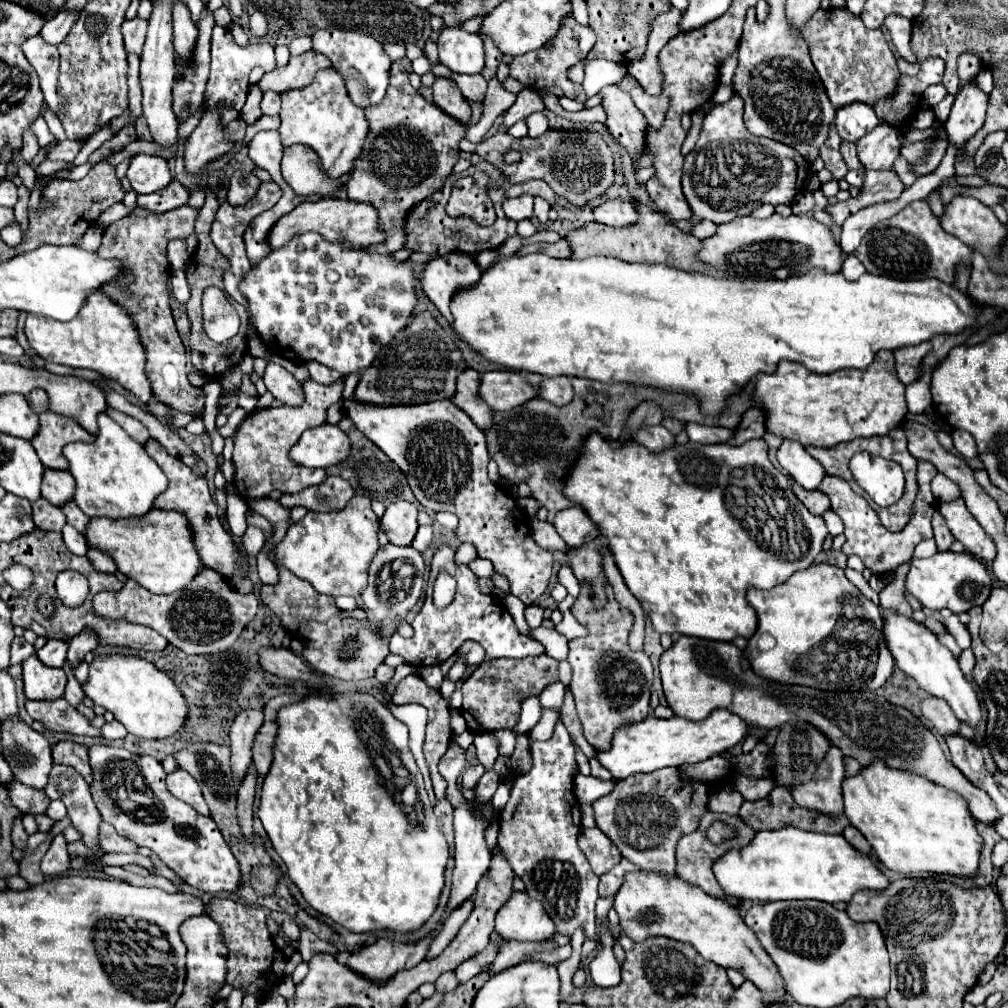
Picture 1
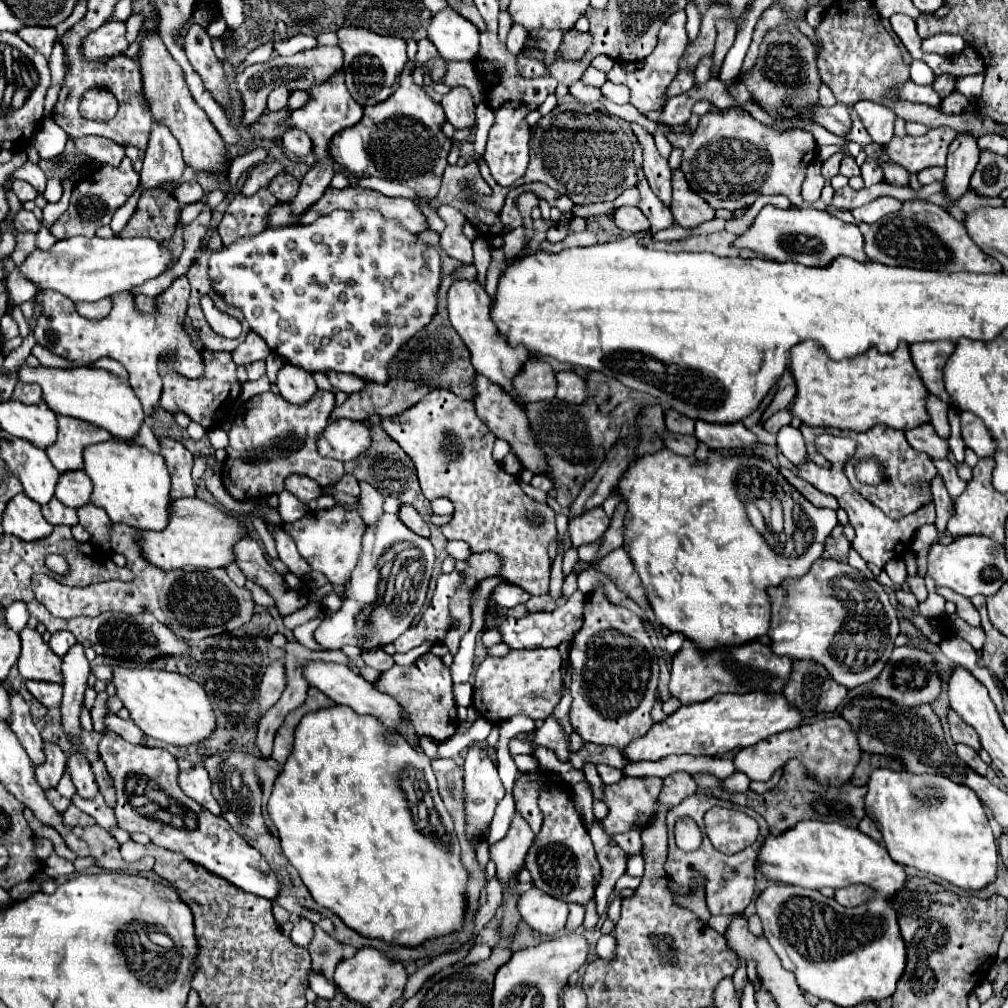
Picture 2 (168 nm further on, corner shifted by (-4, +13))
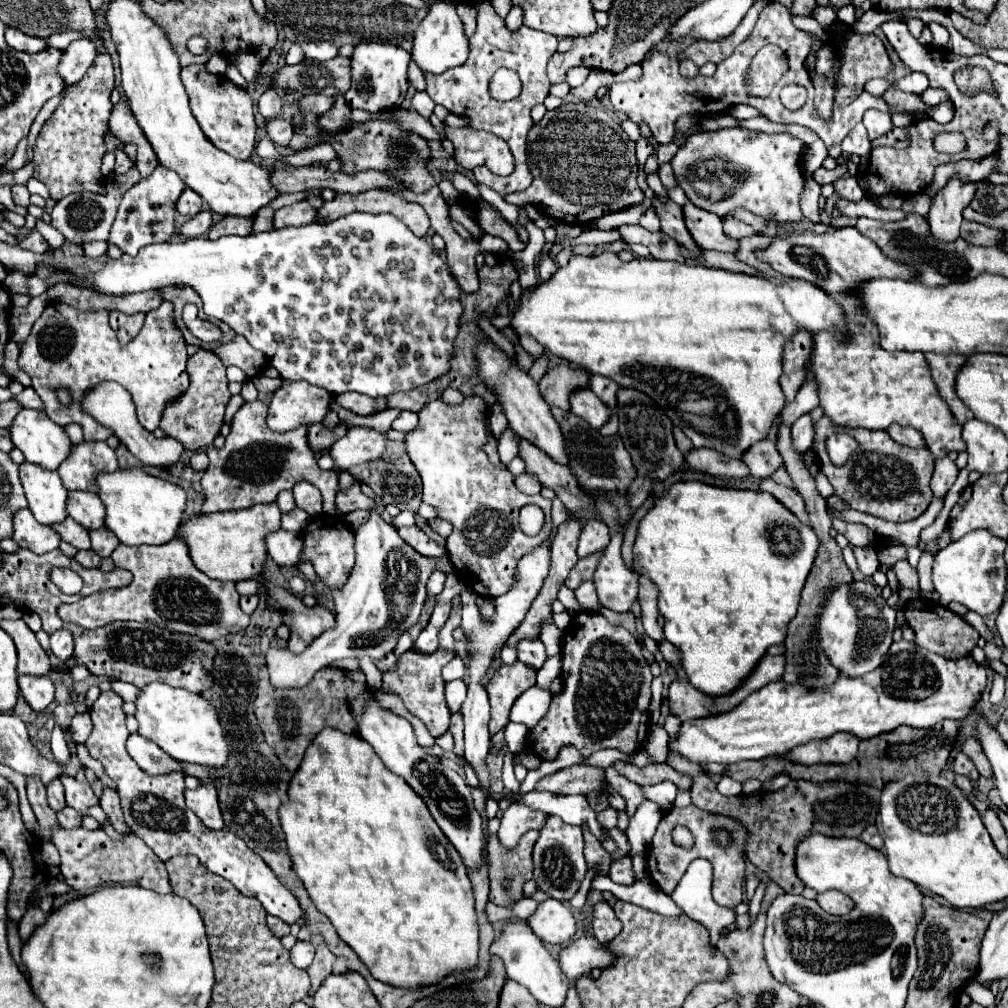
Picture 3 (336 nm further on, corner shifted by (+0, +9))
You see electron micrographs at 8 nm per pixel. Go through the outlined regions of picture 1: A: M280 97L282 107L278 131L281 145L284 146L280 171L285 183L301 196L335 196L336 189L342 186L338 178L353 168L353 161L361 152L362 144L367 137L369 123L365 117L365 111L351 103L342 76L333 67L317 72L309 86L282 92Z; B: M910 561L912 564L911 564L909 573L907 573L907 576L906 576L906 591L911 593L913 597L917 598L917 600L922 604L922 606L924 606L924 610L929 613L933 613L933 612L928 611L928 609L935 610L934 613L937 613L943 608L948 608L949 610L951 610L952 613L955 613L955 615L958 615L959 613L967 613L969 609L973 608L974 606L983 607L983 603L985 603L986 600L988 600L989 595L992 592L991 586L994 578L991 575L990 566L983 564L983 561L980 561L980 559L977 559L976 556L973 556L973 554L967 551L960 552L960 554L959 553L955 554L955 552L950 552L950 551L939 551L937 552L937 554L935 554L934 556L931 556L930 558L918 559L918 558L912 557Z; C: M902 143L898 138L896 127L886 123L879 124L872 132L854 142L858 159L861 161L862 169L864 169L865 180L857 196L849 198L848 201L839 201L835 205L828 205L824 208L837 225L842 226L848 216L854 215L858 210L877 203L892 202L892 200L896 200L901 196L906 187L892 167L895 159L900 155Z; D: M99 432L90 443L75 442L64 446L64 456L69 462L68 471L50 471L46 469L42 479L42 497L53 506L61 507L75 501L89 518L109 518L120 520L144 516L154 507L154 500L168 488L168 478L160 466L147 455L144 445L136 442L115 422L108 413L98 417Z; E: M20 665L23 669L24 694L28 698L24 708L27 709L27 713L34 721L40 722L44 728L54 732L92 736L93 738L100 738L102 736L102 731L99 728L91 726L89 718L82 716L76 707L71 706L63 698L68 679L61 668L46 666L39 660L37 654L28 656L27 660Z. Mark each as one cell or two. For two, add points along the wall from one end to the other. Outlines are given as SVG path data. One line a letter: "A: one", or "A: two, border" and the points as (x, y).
A: two, border (284, 147), (292, 143), (308, 145), (316, 154), (320, 169), (330, 178), (337, 179)
B: one
C: two, border (891, 169), (881, 168), (864, 171)
D: two, border (69, 471), (75, 481), (74, 500)
E: two, border (62, 697), (56, 699), (28, 699)

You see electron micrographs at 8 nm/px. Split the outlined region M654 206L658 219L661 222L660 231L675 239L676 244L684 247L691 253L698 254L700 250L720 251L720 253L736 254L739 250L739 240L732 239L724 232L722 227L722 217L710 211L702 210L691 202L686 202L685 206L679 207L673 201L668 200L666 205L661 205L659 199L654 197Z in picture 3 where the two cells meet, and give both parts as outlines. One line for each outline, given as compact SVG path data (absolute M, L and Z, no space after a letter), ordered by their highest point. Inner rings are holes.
M654 197L653 202L658 219L661 222L660 231L675 239L676 244L680 245L680 247L684 247L691 253L698 254L700 248L693 240L693 236L689 234L682 207L670 200L667 201L666 205L661 205L657 197Z
M691 202L682 207L685 224L689 234L700 250L720 251L720 253L736 254L739 240L732 239L724 232L722 217L710 211L702 210Z

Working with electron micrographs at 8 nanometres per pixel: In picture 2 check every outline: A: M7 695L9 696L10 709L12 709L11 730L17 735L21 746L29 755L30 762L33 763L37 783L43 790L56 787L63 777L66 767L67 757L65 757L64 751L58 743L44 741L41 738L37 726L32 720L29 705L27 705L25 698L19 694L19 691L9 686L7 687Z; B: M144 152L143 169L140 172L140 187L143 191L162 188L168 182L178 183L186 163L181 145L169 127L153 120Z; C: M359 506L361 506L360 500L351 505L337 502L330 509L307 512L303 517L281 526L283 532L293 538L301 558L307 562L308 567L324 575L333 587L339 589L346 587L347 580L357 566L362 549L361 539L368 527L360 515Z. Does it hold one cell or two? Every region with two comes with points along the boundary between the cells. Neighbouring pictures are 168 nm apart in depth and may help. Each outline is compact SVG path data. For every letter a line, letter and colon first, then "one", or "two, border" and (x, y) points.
A: two, border (44, 741), (41, 745), (43, 761), (34, 766)
B: one
C: one

